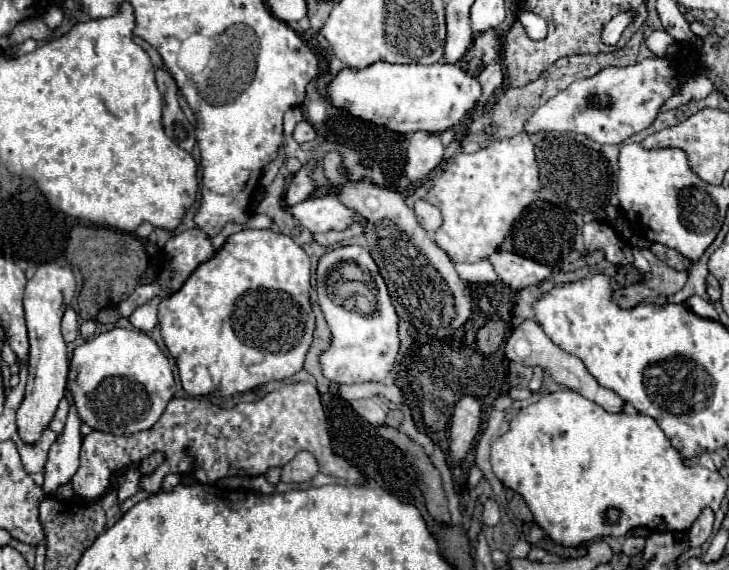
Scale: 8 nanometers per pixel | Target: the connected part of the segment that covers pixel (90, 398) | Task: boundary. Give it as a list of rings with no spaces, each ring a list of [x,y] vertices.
[[[111,329],[77,345],[67,378],[67,389],[81,423],[111,435],[133,435],[151,429],[175,395],[175,389],[171,389],[175,379],[167,357],[149,335],[131,329]]]

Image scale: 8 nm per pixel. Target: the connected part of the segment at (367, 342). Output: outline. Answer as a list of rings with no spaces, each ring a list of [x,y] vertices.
[[[347,245],[325,253],[317,267],[317,293],[333,335],[331,347],[321,355],[323,375],[339,385],[383,381],[393,369],[399,351],[399,319],[371,253],[359,245]]]

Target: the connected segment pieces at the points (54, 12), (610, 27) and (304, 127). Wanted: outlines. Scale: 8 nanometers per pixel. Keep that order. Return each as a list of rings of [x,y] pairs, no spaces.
[[[49,7],[47,13],[43,15],[43,21],[45,21],[51,29],[55,29],[55,27],[59,27],[61,21],[63,21],[63,11],[61,11],[59,7]]]
[[[619,13],[615,19],[611,19],[603,29],[603,43],[615,45],[623,33],[623,29],[631,23],[631,13]]]
[[[301,121],[297,127],[295,127],[295,131],[293,131],[293,139],[297,141],[297,143],[311,143],[311,141],[315,141],[315,131],[313,131],[313,127],[307,123],[307,121]]]

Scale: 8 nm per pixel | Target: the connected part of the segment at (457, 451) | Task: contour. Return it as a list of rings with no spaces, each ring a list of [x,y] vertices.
[[[463,397],[459,405],[455,405],[455,413],[451,417],[449,431],[449,457],[453,463],[461,463],[471,449],[471,443],[481,425],[481,405],[475,397]]]

